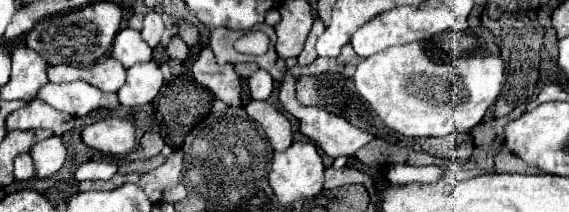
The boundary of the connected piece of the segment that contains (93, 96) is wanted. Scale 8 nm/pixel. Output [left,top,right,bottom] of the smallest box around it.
[37,81,119,117]

